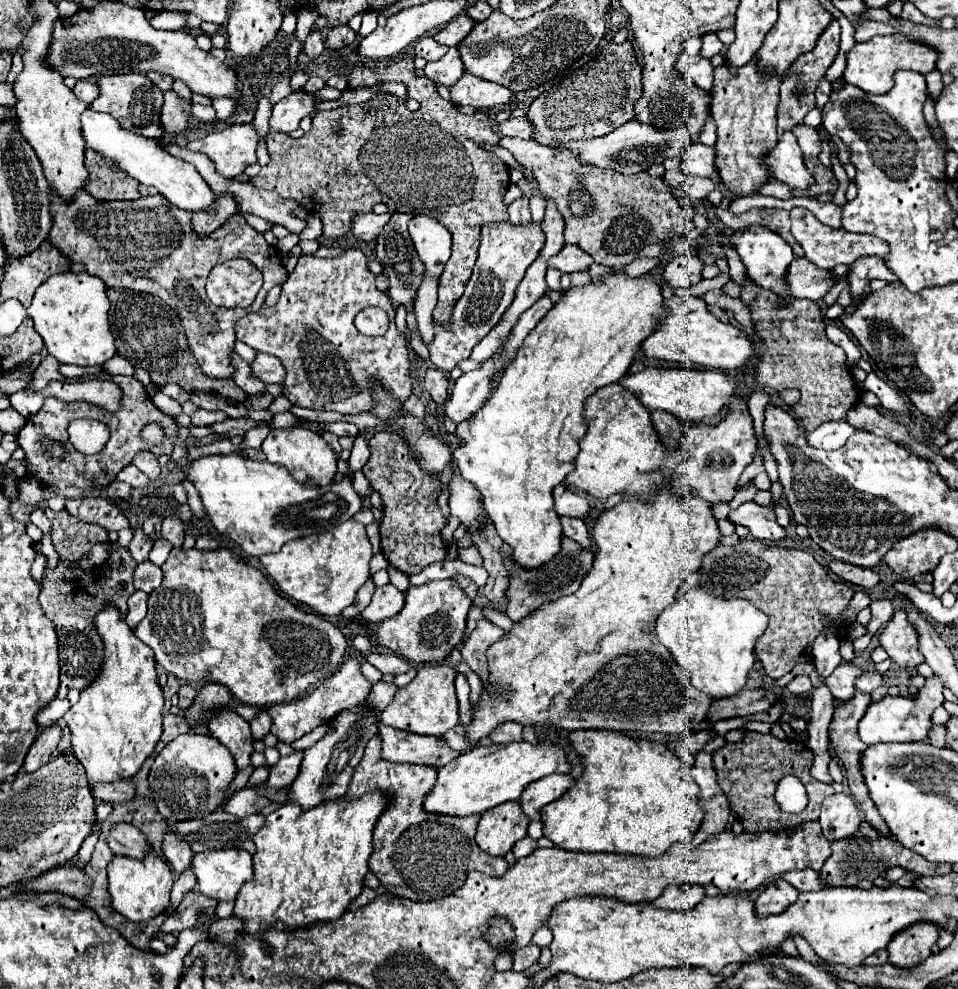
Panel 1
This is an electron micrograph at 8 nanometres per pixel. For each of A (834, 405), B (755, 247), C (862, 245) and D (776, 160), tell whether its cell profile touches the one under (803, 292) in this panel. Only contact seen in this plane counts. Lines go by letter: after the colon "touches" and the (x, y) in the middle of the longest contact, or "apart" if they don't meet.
A: touches (805, 298)
B: touches (784, 277)
C: touches (815, 265)
D: apart

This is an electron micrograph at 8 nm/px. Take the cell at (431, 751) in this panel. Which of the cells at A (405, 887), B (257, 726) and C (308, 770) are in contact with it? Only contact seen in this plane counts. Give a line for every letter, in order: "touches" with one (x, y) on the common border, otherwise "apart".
A: touches (400, 762)
B: apart
C: touches (377, 727)

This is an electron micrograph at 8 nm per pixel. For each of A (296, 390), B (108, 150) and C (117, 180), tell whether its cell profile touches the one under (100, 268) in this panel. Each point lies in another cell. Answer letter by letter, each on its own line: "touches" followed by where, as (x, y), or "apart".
A: touches (240, 318)
B: touches (174, 204)
C: touches (108, 201)

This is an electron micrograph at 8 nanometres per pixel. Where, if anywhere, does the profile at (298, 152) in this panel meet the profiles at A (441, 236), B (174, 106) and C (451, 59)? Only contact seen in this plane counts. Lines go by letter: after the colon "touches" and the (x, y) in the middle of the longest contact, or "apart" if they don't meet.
A: touches (447, 230)
B: apart
C: touches (430, 78)

